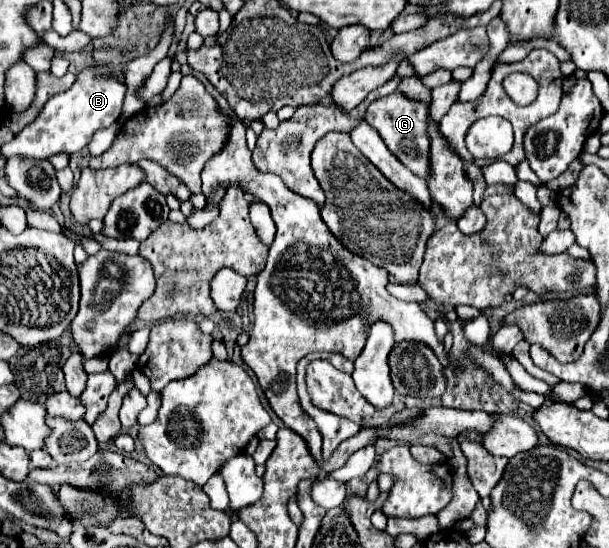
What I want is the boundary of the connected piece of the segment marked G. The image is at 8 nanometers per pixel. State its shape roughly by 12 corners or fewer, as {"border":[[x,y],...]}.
{"border":[[402,93],[372,101],[364,119],[390,153],[430,177],[428,105]]}

